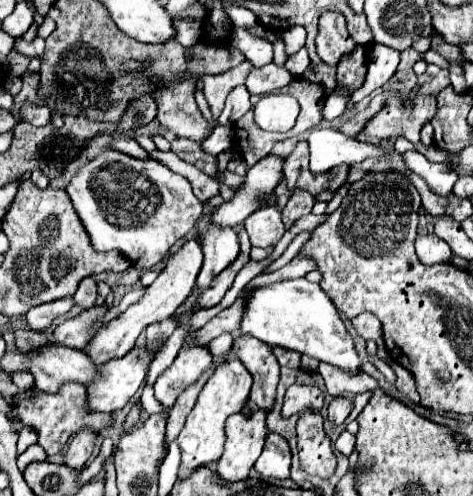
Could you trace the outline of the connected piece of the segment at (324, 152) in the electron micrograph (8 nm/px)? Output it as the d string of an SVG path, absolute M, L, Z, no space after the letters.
M335 129L311 131L309 135L311 151L311 171L325 173L341 163L361 163L367 157L383 159L383 147L375 143L363 143L359 139L347 137Z

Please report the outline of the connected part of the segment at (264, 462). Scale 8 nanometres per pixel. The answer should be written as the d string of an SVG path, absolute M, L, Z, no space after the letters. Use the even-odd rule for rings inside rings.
M269 433L265 439L263 453L255 463L255 469L261 473L263 479L267 477L287 479L289 467L291 467L291 449L287 439L283 439L279 433Z

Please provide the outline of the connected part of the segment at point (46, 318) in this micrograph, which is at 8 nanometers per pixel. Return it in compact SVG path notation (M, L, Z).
M57 299L57 301L33 307L25 315L25 321L33 331L45 331L53 325L53 321L59 315L65 315L71 307L73 307L73 299Z

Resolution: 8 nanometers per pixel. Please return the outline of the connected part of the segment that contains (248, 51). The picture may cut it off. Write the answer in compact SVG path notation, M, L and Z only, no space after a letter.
M233 29L231 45L237 47L255 67L263 67L273 59L273 43L267 39L259 39L245 29Z

